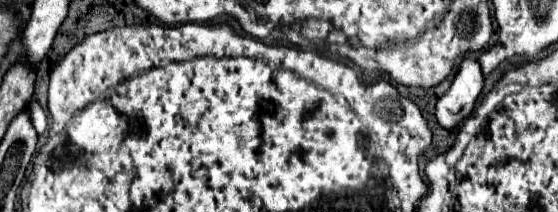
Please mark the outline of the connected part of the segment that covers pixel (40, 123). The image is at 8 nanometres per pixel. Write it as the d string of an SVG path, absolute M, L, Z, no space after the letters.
M35 100L29 104L29 110L31 110L31 122L33 122L35 130L39 134L43 134L47 130L47 114L45 114L45 110Z

